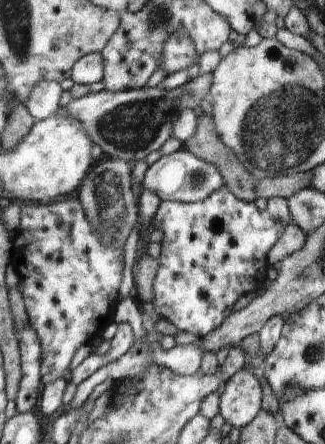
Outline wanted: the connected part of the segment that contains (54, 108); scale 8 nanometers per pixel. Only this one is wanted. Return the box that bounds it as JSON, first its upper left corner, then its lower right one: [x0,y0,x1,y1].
[26,80,64,122]

